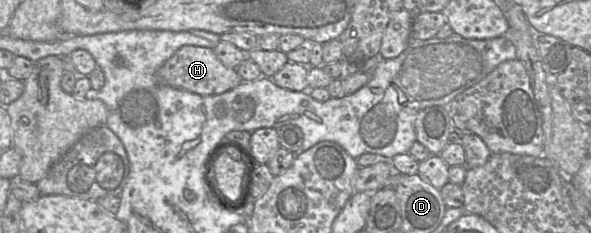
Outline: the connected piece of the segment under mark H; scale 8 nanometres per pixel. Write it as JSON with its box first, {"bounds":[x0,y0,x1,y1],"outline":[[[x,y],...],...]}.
{"bounds":[156,45,243,96],"outline":[[[184,45],[179,48],[156,72],[156,80],[161,85],[186,90],[202,96],[218,95],[238,86],[243,80],[236,69],[221,63],[214,49]]]}

